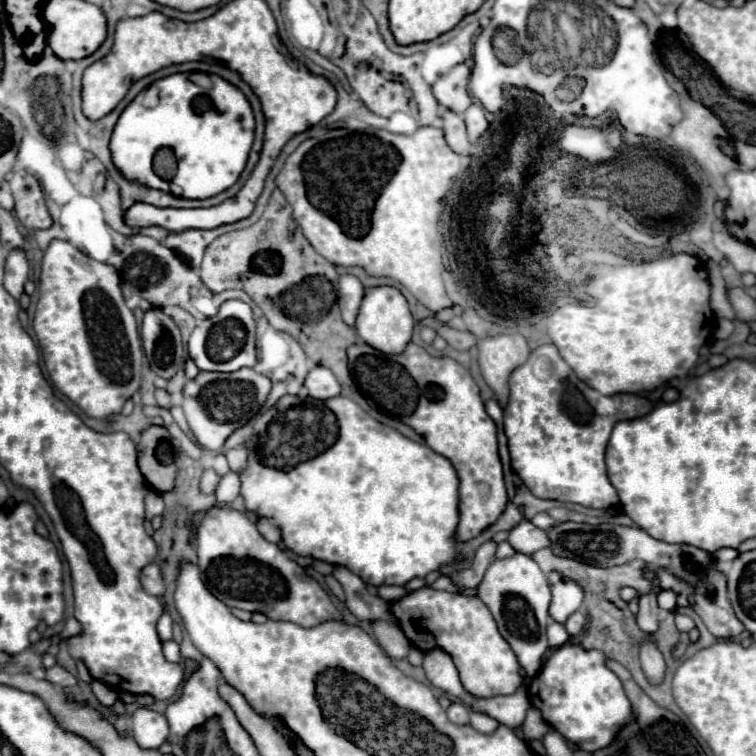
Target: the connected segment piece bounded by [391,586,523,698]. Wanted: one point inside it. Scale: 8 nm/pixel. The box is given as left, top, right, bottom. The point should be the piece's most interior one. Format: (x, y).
(459, 624)

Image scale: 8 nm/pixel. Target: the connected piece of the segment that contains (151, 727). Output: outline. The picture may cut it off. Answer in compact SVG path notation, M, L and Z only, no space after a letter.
M139 708L131 718L131 732L141 748L157 750L167 740L169 724L161 714L149 708Z

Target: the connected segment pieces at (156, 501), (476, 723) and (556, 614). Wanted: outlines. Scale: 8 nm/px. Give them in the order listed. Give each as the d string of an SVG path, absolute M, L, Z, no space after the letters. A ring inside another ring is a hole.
M149 492L147 498L145 498L145 506L147 506L147 518L153 518L157 514L163 512L163 500L159 494L155 492Z
M471 712L471 726L481 734L491 734L497 730L499 722L495 718L489 718L483 712Z
M557 572L549 574L549 586L551 586L551 592L553 592L549 616L555 622L563 624L575 610L579 610L585 594L573 580L569 580L569 578L565 578Z

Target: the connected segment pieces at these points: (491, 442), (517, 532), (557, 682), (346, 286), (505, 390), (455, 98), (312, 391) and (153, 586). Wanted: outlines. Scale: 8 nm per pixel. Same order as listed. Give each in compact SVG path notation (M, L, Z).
M409 342L409 346L401 354L383 354L369 344L353 344L347 350L349 356L349 370L363 392L363 396L375 404L379 410L387 412L389 416L401 420L403 424L411 426L419 436L425 438L427 446L433 448L437 454L445 456L457 476L459 476L459 524L455 532L457 542L467 542L473 536L481 534L485 528L489 528L505 510L505 504L509 500L507 488L505 488L505 476L503 476L503 464L497 452L497 436L495 436L495 422L485 412L485 404L479 396L479 386L471 378L469 370L463 368L453 358L437 358L431 356L423 346Z
M521 520L509 534L507 542L523 554L533 554L535 550L549 544L549 534L537 526L533 526L529 520Z
M565 644L553 650L545 662L545 670L541 668L527 690L531 704L541 710L543 720L585 752L609 746L617 730L631 718L631 704L623 686L605 662L607 656L599 650L585 650L581 644Z
M345 274L339 278L339 308L341 308L341 314L343 314L343 320L353 326L355 324L355 316L359 312L359 306L361 306L361 300L363 300L363 284L359 282L359 278L351 276L351 274Z
M497 334L479 342L479 366L489 388L501 406L509 398L509 374L529 356L527 340L521 334Z
M457 64L447 74L439 76L433 84L433 94L437 102L453 112L465 112L471 104L471 96L467 94L469 76L471 70L465 64Z
M325 366L313 368L305 380L305 386L309 390L309 396L317 398L317 400L327 400L327 398L341 394L341 386L339 386L335 374Z
M155 562L147 564L141 572L141 584L145 588L147 594L153 594L153 596L161 596L165 592L165 584L163 584L163 578L161 578L161 570Z

